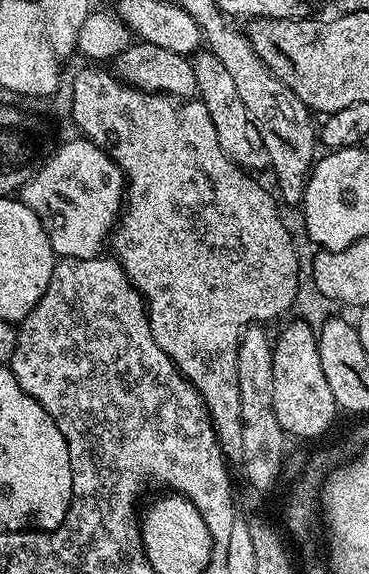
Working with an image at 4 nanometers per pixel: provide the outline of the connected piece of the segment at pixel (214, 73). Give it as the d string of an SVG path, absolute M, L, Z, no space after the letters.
M211 53L195 54L192 62L198 86L197 98L208 109L208 117L212 117L212 125L216 125L216 137L226 155L247 172L259 173L258 171L264 169L266 171L270 167L270 161L265 151L264 141L261 140L256 125L250 120L248 109L240 99L239 90L236 89L231 74Z

